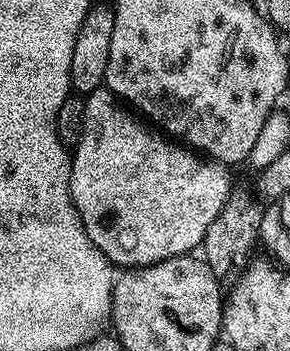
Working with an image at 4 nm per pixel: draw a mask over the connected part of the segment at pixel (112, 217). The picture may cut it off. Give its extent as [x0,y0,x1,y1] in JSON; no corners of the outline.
[69,88,233,268]

